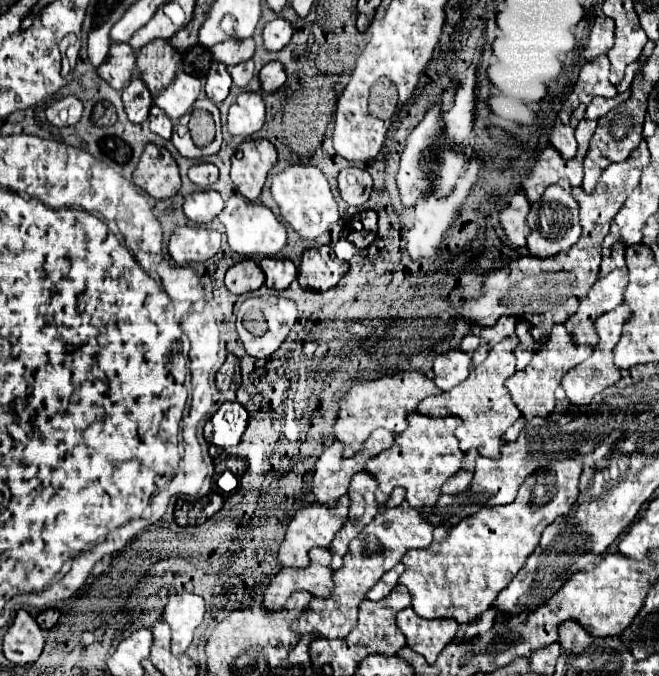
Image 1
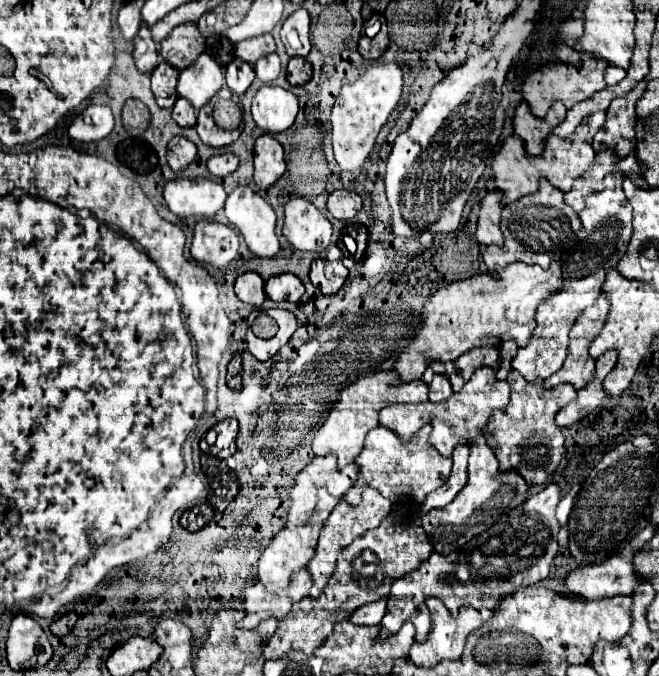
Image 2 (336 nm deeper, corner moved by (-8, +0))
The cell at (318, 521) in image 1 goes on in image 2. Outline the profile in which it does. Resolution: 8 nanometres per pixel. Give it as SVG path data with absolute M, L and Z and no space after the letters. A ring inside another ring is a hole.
M320 489L318 491L318 503L314 507L310 521L302 527L284 527L278 535L274 535L274 539L264 549L264 553L258 561L258 581L264 583L264 587L268 591L274 593L274 591L286 587L286 583L290 583L290 575L294 571L306 567L306 563L310 561L310 555L314 555L314 543L318 541L318 531L322 529L322 523L328 519L328 515L336 507L336 503L338 503L336 497L332 497L326 489Z

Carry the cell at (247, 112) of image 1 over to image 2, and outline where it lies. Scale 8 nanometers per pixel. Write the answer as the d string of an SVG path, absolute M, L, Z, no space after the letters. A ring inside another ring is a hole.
M264 85L254 97L252 103L252 117L258 127L262 127L266 133L280 133L294 125L294 119L298 115L298 97L284 89L274 85Z

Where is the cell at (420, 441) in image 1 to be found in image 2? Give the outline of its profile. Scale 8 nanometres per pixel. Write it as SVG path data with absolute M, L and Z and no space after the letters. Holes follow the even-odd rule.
M380 425L380 427L372 429L366 435L362 453L354 461L360 467L358 479L356 479L354 487L342 499L346 503L358 505L362 499L364 487L374 487L376 491L380 491L382 497L386 497L396 507L420 505L428 493L436 491L438 487L442 487L446 483L446 479L450 477L450 471L452 471L452 459L442 457L430 445L430 441L428 441L430 431L432 431L432 427L424 425L408 443L400 443L400 439L396 439L396 435L390 433L386 427Z

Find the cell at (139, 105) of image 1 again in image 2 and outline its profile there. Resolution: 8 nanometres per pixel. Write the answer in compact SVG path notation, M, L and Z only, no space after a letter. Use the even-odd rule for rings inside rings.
M162 61L152 73L152 93L160 107L168 109L176 103L178 99L176 83L178 83L178 71L170 67L166 61Z

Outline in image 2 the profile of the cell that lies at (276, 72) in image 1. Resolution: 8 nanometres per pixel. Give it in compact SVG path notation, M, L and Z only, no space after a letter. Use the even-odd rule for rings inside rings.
M292 57L288 63L288 81L290 85L304 85L312 77L312 65L302 57Z

